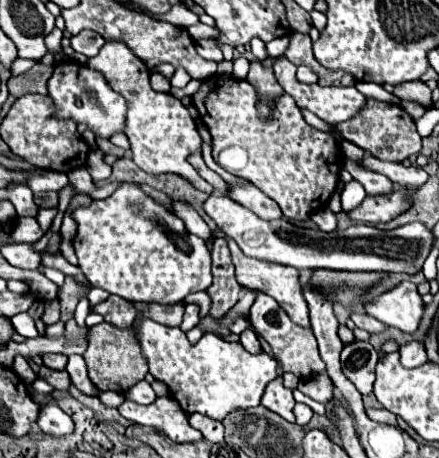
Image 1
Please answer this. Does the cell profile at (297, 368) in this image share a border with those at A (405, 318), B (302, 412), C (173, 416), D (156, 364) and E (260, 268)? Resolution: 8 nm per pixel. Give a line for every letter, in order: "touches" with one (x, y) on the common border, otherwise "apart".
A: apart
B: apart
C: apart
D: touches (275, 359)
E: touches (281, 307)

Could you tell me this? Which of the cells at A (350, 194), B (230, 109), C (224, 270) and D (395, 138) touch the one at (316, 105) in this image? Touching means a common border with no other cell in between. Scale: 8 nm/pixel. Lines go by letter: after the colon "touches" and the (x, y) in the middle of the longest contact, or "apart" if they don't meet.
A: apart
B: touches (294, 100)
C: apart
D: touches (355, 116)

